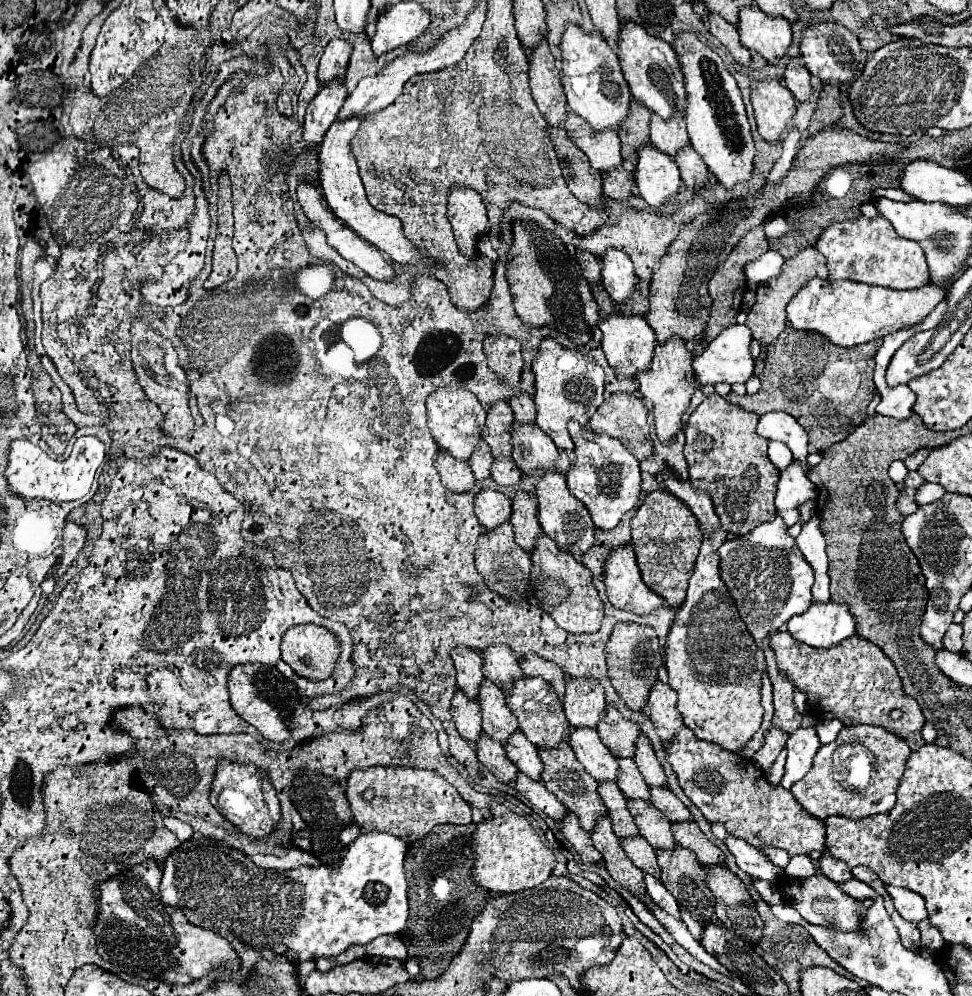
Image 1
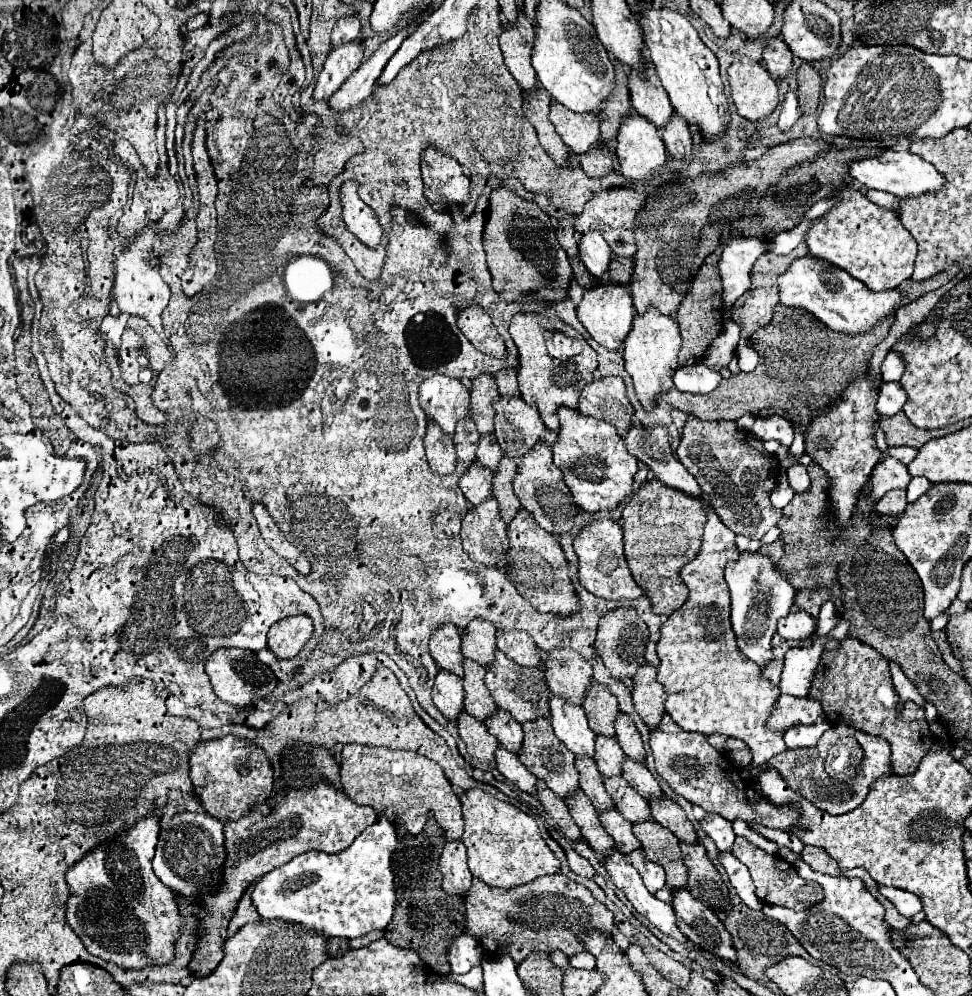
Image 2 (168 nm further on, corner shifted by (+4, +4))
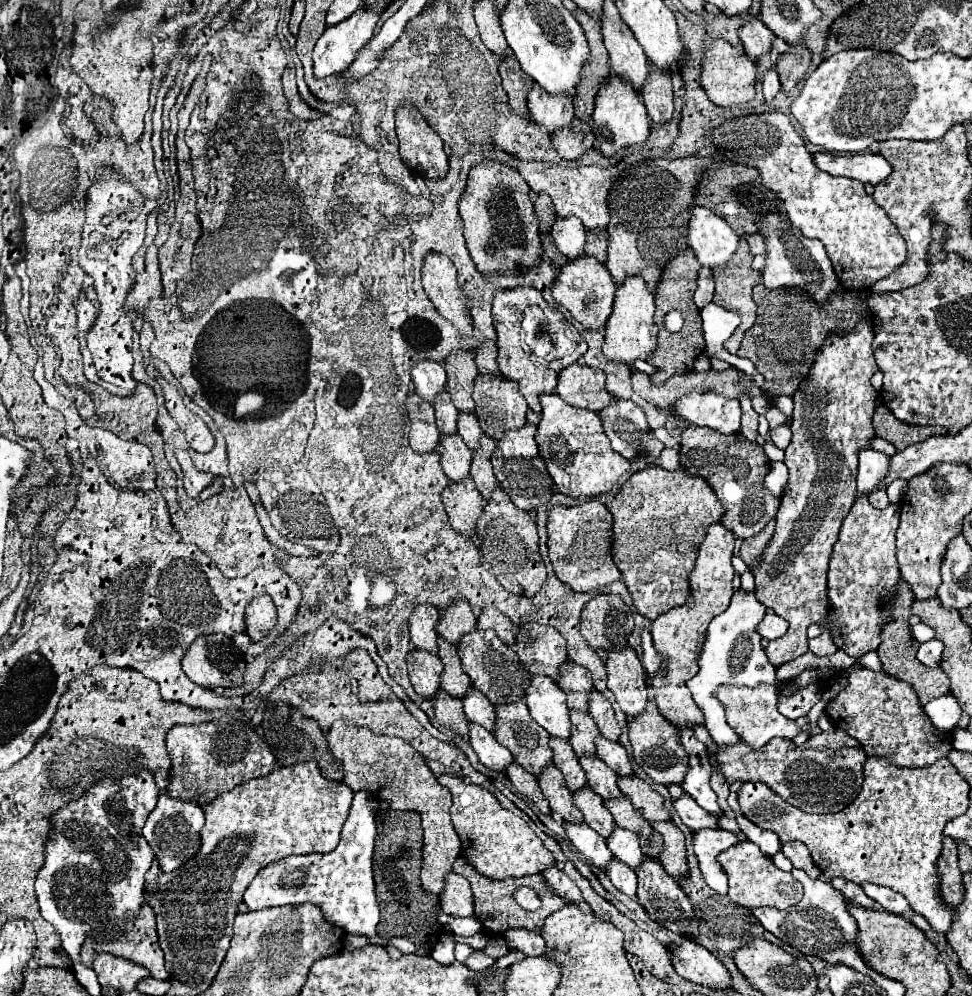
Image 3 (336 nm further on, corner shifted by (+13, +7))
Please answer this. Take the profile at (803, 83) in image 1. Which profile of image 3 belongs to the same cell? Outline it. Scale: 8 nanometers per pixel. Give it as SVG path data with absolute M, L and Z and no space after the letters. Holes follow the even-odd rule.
M751 17L745 25L739 27L739 39L743 43L743 49L753 61L757 61L757 57L771 49L773 37L775 35L771 33L771 29L767 29L757 17Z

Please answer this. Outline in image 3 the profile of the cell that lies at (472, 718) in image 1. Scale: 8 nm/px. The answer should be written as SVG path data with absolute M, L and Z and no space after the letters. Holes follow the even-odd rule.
M413 649L407 653L407 673L415 691L431 699L439 689L441 679L441 659L429 651Z

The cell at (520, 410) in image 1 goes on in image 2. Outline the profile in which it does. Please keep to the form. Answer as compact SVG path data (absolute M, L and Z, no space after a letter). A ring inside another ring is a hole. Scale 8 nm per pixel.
M508 368L508 370L500 370L496 376L494 376L496 384L498 384L498 392L500 396L506 396L506 398L520 398L520 390L518 390L518 376L516 376L516 370L514 368Z

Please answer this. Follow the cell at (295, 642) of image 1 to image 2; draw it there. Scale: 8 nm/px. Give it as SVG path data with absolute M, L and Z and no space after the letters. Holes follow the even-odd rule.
M290 616L276 622L268 632L268 648L284 660L294 658L312 638L312 620L308 616Z

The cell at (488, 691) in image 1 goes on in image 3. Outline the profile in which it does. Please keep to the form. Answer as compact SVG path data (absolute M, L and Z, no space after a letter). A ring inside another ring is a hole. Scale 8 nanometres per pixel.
M441 635L437 637L439 643L439 659L443 661L443 673L441 673L441 689L445 689L449 695L459 697L465 695L465 691L469 689L471 681L465 675L465 671L461 669L461 661L457 655L457 647L453 643L449 643L447 639L443 639Z

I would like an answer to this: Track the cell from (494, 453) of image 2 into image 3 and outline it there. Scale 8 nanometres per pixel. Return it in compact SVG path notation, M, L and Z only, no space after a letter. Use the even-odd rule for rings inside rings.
M459 413L457 415L457 433L463 437L463 441L467 443L467 447L471 451L475 451L479 447L479 437L481 437L481 427L479 421L473 413Z

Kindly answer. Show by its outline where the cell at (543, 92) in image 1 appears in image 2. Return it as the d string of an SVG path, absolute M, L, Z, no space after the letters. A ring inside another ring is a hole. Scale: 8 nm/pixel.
M522 14L522 18L518 18L518 26L506 24L504 32L500 36L504 62L524 92L542 88L536 78L536 72L532 68L534 38L536 38L534 24L526 14Z

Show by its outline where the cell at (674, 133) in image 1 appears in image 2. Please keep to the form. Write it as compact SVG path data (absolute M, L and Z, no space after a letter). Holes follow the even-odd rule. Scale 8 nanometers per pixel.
M650 62L646 70L646 80L630 72L630 98L636 114L650 120L656 128L666 128L666 124L674 114L674 108Z

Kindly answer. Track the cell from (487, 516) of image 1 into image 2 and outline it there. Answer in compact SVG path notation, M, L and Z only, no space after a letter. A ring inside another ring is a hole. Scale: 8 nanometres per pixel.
M474 462L468 472L462 476L460 480L460 488L464 492L464 496L468 498L470 504L478 506L484 500L492 498L492 478L494 474L482 466L478 466L478 462Z

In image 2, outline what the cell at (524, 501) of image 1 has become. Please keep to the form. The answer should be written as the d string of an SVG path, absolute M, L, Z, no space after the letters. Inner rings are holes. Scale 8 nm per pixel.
M504 456L502 462L500 462L498 472L494 474L494 498L500 504L500 514L502 514L502 520L506 524L510 524L520 510L520 502L518 502L518 498L514 494L514 488L512 488L516 470L518 468L516 468L514 460Z

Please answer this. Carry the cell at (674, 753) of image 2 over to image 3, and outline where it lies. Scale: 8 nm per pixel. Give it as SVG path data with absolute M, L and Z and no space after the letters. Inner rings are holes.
M649 703L647 709L645 709L645 713L627 719L627 733L629 733L631 747L633 747L633 759L635 759L635 763L655 783L671 785L671 783L681 783L681 779L685 779L685 771L689 767L685 763L685 751L681 751L681 745L677 743L677 733L673 731L673 727L669 727L669 723L665 723L665 719L657 711L655 703Z

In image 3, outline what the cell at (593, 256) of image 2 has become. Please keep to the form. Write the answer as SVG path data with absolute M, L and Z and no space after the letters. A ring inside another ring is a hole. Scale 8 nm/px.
M559 217L551 227L551 237L557 245L557 249L567 255L569 259L575 259L583 253L585 245L585 227L581 219L577 217Z

